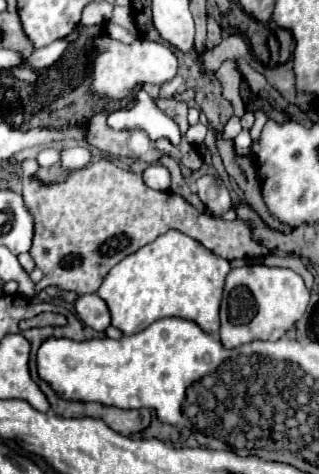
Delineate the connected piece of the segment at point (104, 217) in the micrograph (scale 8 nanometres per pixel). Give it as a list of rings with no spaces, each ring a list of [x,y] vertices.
[[[25,159],[21,169],[23,201],[35,223],[33,247],[29,253],[43,271],[43,279],[37,283],[39,291],[55,285],[63,291],[75,291],[77,295],[95,293],[111,267],[169,229],[187,233],[227,261],[235,257],[253,259],[257,255],[267,255],[267,249],[251,239],[249,227],[241,219],[225,221],[199,213],[183,197],[171,191],[153,191],[143,183],[141,175],[121,169],[107,159],[69,173],[67,181],[59,185],[41,185],[33,177],[37,171],[35,159]]]

